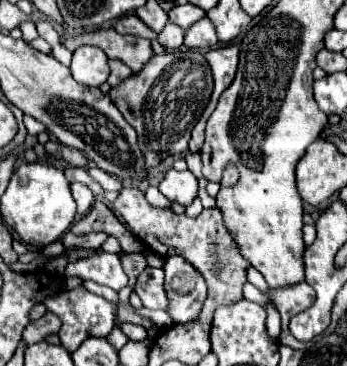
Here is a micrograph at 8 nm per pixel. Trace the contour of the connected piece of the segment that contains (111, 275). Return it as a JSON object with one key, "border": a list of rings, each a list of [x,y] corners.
{"border":[[[99,253],[89,259],[81,259],[77,263],[69,263],[65,269],[65,277],[83,277],[91,279],[99,285],[107,285],[115,291],[127,285],[127,275],[119,263],[117,253]]]}

